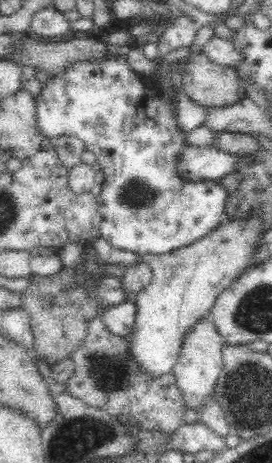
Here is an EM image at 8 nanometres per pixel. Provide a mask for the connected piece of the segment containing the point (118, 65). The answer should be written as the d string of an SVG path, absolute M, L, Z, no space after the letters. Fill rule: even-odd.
M116 54L110 58L102 58L102 60L92 58L92 60L76 62L66 72L59 74L59 76L51 76L46 83L35 84L34 89L37 120L43 135L42 138L50 140L50 138L74 134L84 142L85 150L92 152L96 157L98 169L101 169L104 176L101 192L96 196L99 212L102 216L100 233L101 237L104 237L113 247L136 254L164 254L207 236L213 229L224 222L226 219L225 200L227 197L224 187L214 180L188 182L185 178L181 177L181 174L176 169L176 166L178 166L178 154L188 145L185 143L186 132L181 131L177 126L176 107L173 106L171 101L164 101L160 98L160 86L153 80L153 76L140 76L138 73L132 71L132 68L130 68L130 65L126 61L126 56Z

